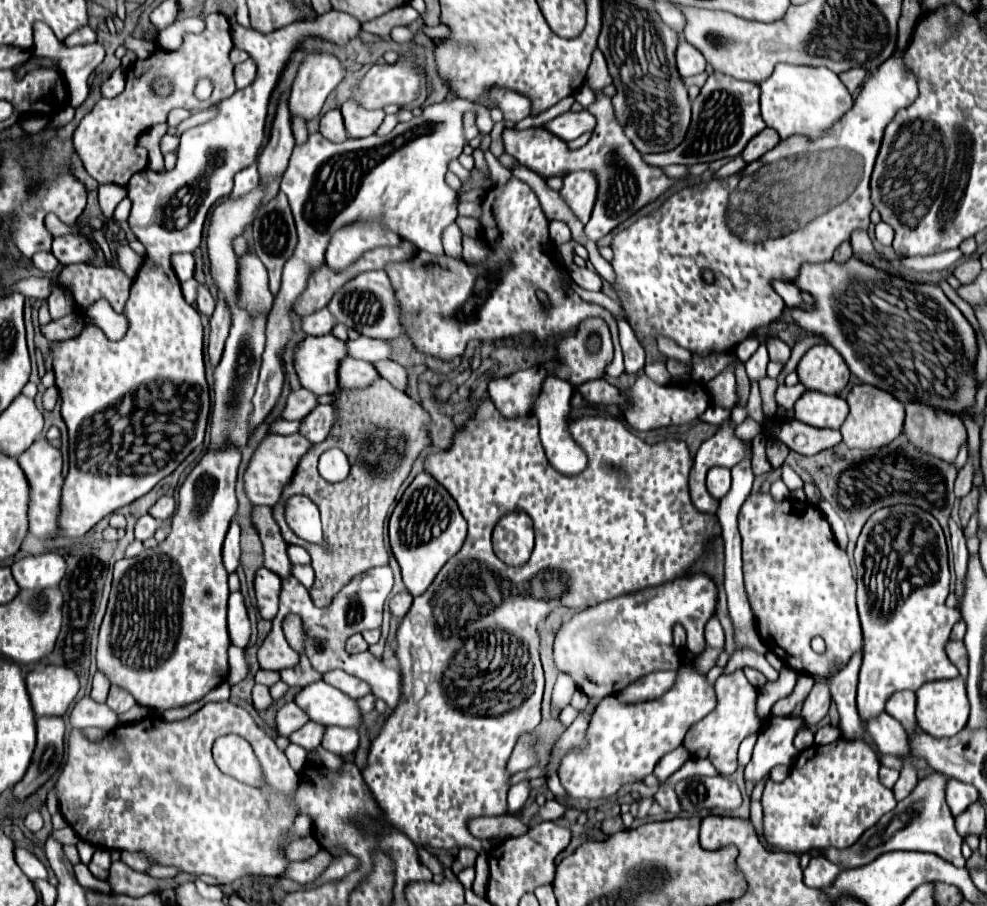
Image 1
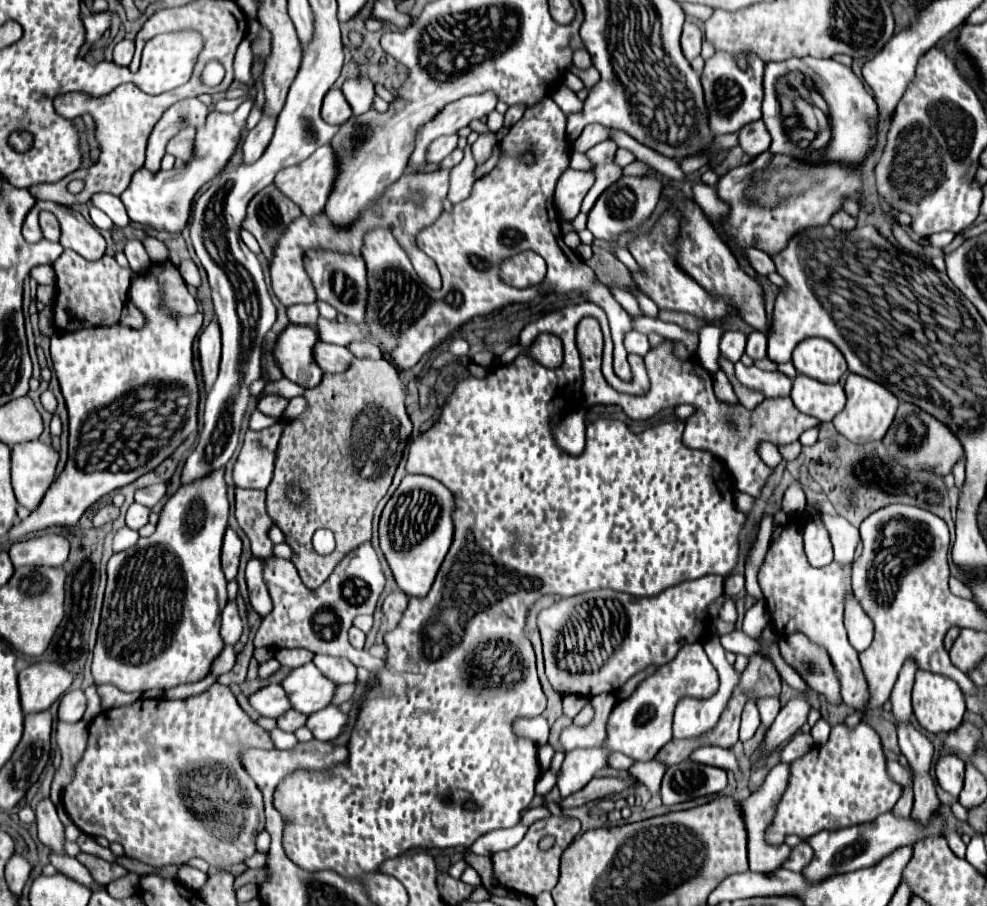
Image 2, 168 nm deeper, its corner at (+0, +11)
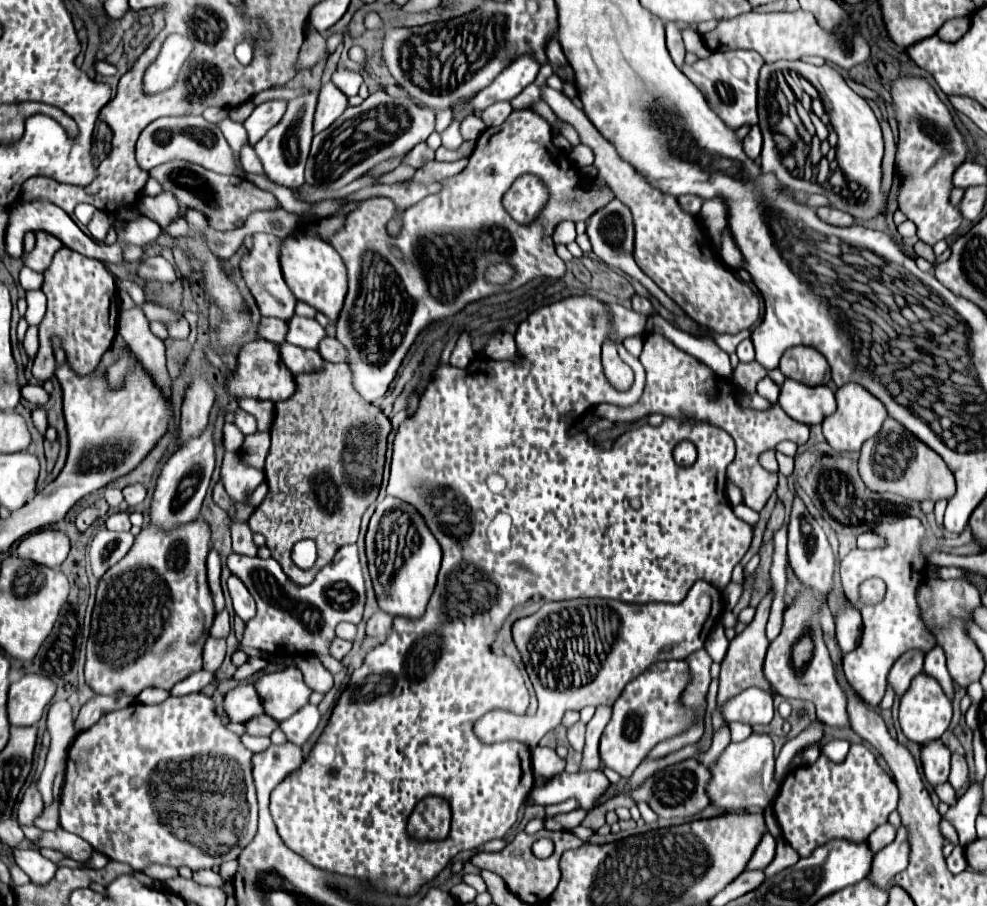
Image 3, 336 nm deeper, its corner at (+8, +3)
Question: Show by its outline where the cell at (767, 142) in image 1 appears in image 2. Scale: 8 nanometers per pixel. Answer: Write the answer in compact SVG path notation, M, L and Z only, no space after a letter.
M762 119L746 125L740 129L740 147L750 155L750 157L756 157L764 151L768 151L770 147L770 133L764 125Z

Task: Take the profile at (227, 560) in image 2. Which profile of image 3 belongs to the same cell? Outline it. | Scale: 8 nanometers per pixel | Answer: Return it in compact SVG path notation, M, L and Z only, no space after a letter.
M216 549L210 551L206 565L208 565L208 585L210 585L210 591L212 591L212 595L214 595L216 611L222 611L222 609L224 609L224 595L222 595L222 587L220 587L222 561L220 561L220 553L218 553Z

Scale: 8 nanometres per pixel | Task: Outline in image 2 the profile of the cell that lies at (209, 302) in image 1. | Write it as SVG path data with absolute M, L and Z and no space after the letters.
M184 259L184 261L180 261L178 271L180 271L182 279L184 279L188 285L200 287L200 273L198 273L198 267L194 265L192 259Z

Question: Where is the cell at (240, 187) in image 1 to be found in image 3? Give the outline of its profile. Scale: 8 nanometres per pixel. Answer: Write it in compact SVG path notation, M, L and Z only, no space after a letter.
M286 101L260 103L244 123L250 145L256 145L274 127L274 121L278 121L278 117L282 117L284 111L286 111Z

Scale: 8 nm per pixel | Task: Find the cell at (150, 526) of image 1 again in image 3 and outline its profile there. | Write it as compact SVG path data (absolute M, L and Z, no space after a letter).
M124 511L124 513L112 513L108 519L106 519L106 527L110 531L130 531L130 513Z

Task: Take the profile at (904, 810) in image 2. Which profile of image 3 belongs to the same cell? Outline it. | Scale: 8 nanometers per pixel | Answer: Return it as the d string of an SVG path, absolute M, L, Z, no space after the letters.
M884 823L884 825L880 825L878 829L874 829L874 831L870 833L868 841L870 841L870 847L872 847L874 853L876 853L878 849L886 847L888 843L892 843L894 837L896 837L896 829L894 829L894 825L892 825L892 823Z

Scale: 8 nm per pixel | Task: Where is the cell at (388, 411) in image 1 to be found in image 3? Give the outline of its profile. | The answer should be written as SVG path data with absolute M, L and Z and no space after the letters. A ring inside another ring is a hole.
M326 363L326 369L318 373L296 375L296 381L298 381L298 393L294 393L294 397L282 403L276 403L276 417L270 431L272 447L264 467L270 493L260 503L260 507L250 515L248 525L254 533L262 533L266 537L266 545L272 551L272 557L280 563L284 573L296 585L310 585L316 573L332 561L332 557L342 545L356 543L360 533L360 519L368 509L368 505L374 503L378 497L392 423L382 413L380 407L362 399L360 393L354 389L352 371L348 363ZM282 469L288 469L284 479L280 479ZM280 481L284 481L284 485L280 485ZM278 489L294 489L294 493L284 495ZM302 539L314 539L318 545L318 561L308 571L296 567L290 557L294 543Z

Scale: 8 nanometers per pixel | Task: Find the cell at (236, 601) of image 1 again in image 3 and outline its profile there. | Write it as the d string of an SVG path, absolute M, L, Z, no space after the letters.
M210 637L206 641L204 653L202 653L202 657L206 661L204 669L206 671L216 671L222 665L224 655L226 655L226 639L214 639L214 637Z

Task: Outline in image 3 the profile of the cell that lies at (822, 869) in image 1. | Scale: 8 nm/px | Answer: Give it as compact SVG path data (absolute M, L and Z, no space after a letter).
M780 841L776 847L776 857L774 861L764 869L766 877L774 877L776 873L784 871L786 867L792 867L796 861L800 859L798 853L794 853L794 849L790 849L790 845L786 845L786 841Z

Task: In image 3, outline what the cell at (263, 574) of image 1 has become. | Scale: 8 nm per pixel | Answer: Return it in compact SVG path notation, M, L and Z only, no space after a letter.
M232 575L228 579L228 589L230 589L230 595L232 595L232 603L234 603L236 615L242 621L250 621L256 615L256 603L254 603L252 595L248 593L246 585L236 575Z

